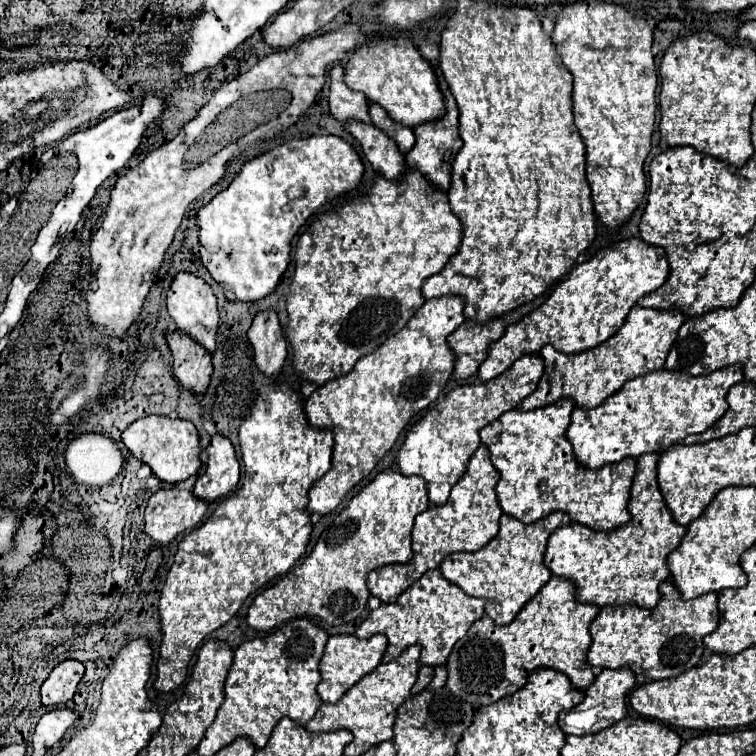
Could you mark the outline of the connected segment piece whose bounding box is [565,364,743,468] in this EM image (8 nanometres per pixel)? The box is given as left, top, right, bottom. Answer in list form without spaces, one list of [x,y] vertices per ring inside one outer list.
[[[733,364],[707,376],[691,376],[673,370],[647,372],[623,384],[619,392],[609,396],[601,406],[581,410],[575,408],[567,440],[573,444],[575,458],[587,468],[601,468],[627,456],[639,458],[647,452],[663,452],[689,434],[709,430],[727,412],[727,392],[743,380],[743,366]]]

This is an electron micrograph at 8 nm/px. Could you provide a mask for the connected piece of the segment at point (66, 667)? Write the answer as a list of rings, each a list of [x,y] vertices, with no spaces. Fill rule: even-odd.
[[[65,660],[57,664],[41,686],[43,706],[55,706],[71,700],[81,678],[83,678],[83,662]]]

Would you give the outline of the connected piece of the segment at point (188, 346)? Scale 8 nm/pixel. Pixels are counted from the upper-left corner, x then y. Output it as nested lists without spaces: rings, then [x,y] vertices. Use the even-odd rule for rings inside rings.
[[[167,332],[165,334],[167,346],[173,354],[173,372],[183,388],[189,388],[197,394],[203,394],[209,386],[213,364],[211,354],[191,340],[185,332]]]

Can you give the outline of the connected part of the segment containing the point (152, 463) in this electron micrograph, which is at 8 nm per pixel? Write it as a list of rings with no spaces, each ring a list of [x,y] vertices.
[[[169,416],[139,418],[123,432],[123,444],[135,458],[143,460],[161,482],[169,484],[183,482],[189,476],[195,476],[197,470],[201,468],[199,434],[189,420],[179,420]]]

